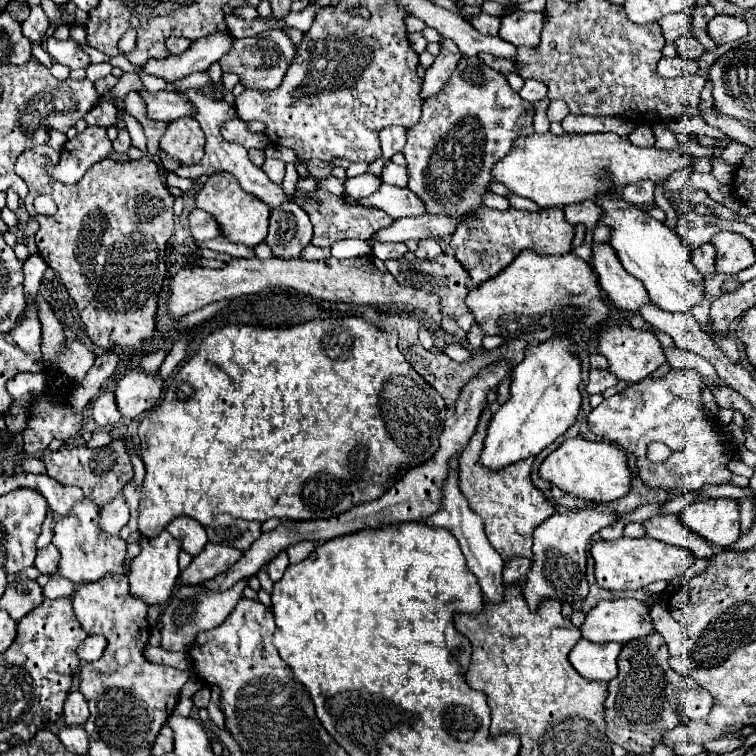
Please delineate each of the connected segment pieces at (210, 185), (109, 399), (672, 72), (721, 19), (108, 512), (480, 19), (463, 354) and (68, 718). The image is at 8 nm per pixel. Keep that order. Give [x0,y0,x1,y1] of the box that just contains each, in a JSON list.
[[197,172,269,246],[93,392,121,426],[657,56,685,78],[707,16,747,44],[101,494,129,534],[471,12,499,36],[445,344,471,364],[63,690,89,724]]

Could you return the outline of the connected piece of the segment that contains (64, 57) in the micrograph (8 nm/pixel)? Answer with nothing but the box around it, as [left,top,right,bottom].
[47,38,89,70]

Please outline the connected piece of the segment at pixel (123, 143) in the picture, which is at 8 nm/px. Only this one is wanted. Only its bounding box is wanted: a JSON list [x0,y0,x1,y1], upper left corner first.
[113,130,131,154]

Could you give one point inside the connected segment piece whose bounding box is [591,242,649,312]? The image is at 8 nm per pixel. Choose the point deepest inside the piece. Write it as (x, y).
(627, 293)

